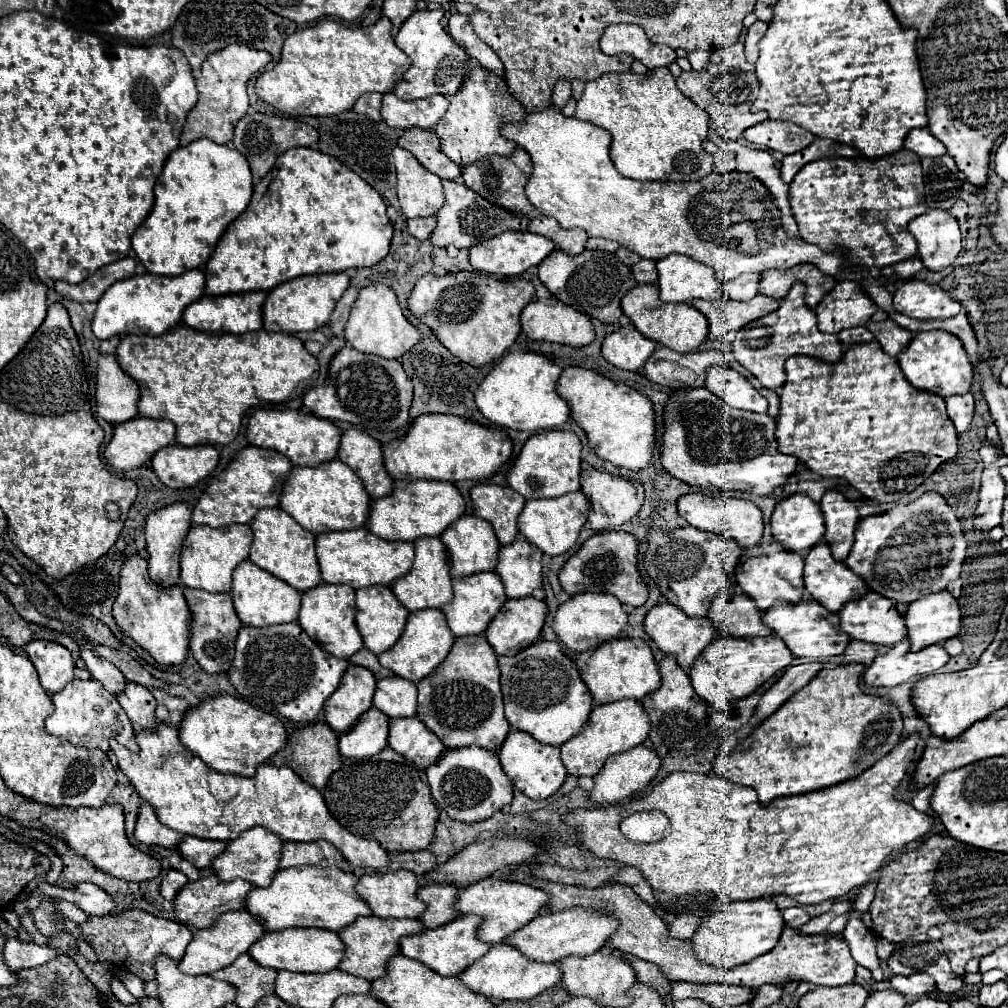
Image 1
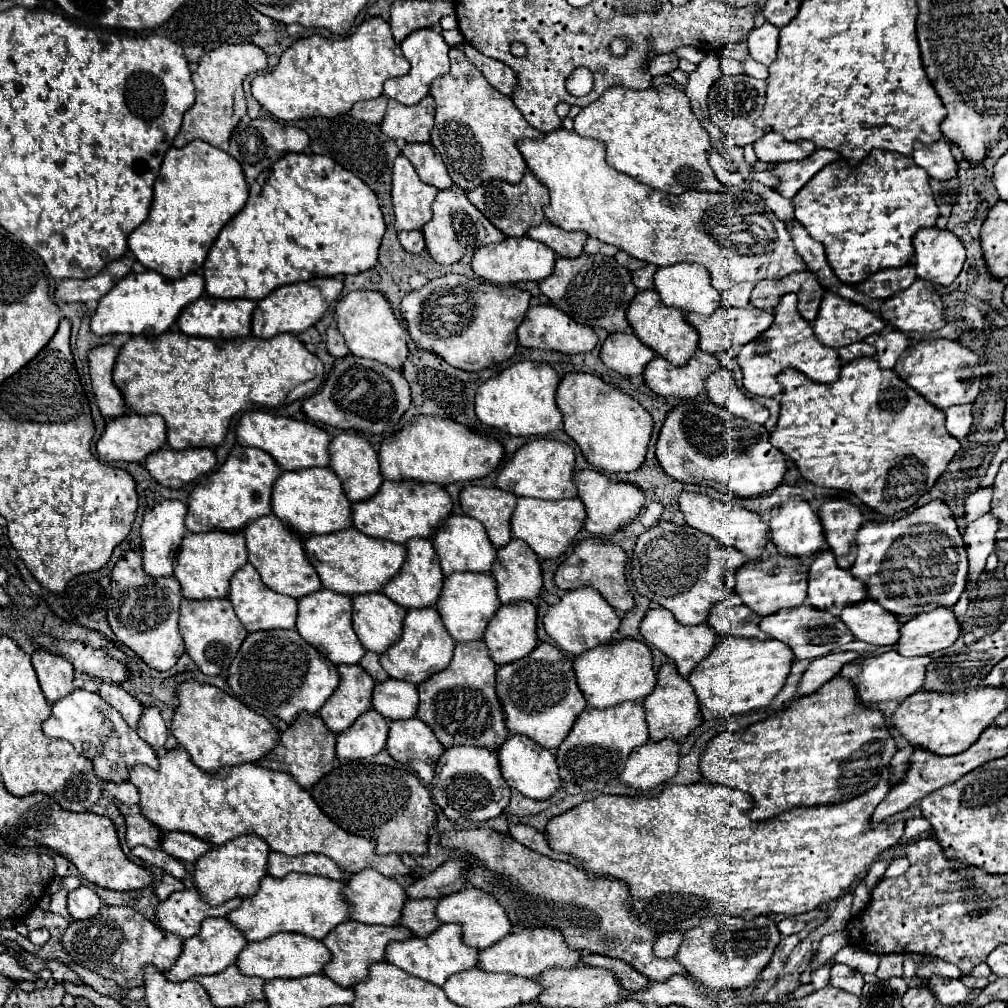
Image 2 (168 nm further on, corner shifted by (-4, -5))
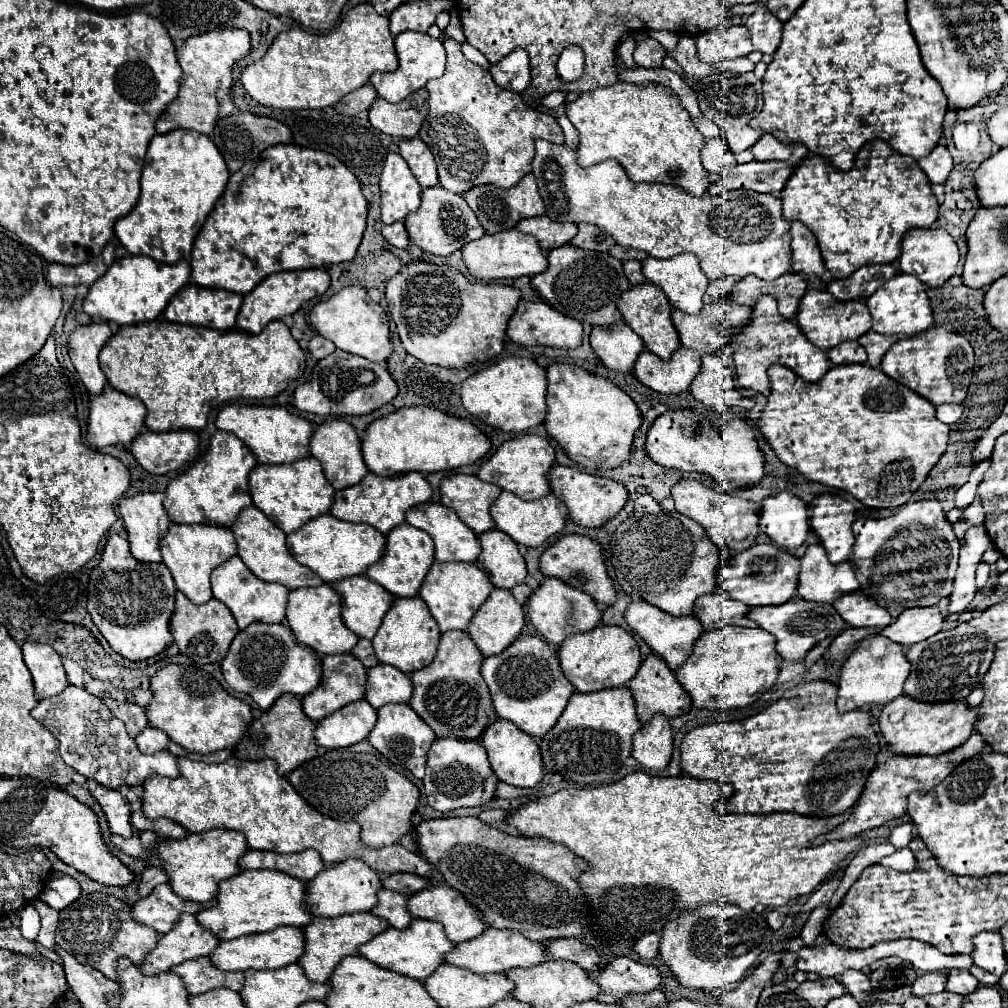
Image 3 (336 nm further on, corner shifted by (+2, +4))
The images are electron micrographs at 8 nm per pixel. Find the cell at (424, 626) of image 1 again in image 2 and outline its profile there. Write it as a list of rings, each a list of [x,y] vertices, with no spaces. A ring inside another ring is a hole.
[[[410,609],[404,619],[404,631],[402,639],[396,641],[392,647],[388,647],[386,653],[380,655],[382,667],[388,671],[390,677],[402,679],[414,685],[420,685],[422,681],[430,679],[430,675],[446,669],[452,661],[454,651],[454,639],[446,631],[440,615],[436,609]]]

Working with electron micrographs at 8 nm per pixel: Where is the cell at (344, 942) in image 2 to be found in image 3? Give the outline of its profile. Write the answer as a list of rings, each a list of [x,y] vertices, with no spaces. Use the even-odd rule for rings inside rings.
[[[354,912],[344,914],[338,918],[312,918],[310,924],[304,928],[304,954],[298,958],[298,966],[304,970],[306,978],[312,982],[328,982],[334,966],[348,954],[358,954],[358,946],[366,944],[366,940],[372,940],[376,934],[384,932],[388,928],[388,922],[382,918],[370,914],[370,912]]]

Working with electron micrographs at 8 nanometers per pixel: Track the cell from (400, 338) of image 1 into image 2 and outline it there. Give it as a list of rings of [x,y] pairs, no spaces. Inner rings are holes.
[[[352,291],[336,305],[336,321],[352,355],[376,359],[392,369],[400,369],[408,357],[408,331],[394,315],[392,305],[382,293]]]

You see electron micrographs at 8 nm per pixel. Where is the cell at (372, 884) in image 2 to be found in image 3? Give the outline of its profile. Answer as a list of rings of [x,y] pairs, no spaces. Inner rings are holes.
[[[346,860],[342,864],[332,864],[316,874],[306,884],[306,908],[312,916],[334,918],[348,912],[368,912],[376,904],[376,892],[382,888],[380,876],[370,870],[362,860]]]

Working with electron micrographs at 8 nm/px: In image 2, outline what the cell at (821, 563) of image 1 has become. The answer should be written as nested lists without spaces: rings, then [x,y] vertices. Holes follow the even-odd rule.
[[[832,551],[818,553],[808,577],[808,603],[832,615],[840,615],[846,605],[864,601],[866,585],[848,569],[840,569]]]

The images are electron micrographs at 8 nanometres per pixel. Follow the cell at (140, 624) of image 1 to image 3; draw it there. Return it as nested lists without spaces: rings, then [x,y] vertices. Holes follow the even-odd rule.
[[[112,534],[102,550],[100,564],[90,572],[88,614],[108,640],[110,648],[132,660],[146,660],[172,644],[170,616],[174,610],[176,586],[166,564],[146,564],[128,552],[128,540]]]

